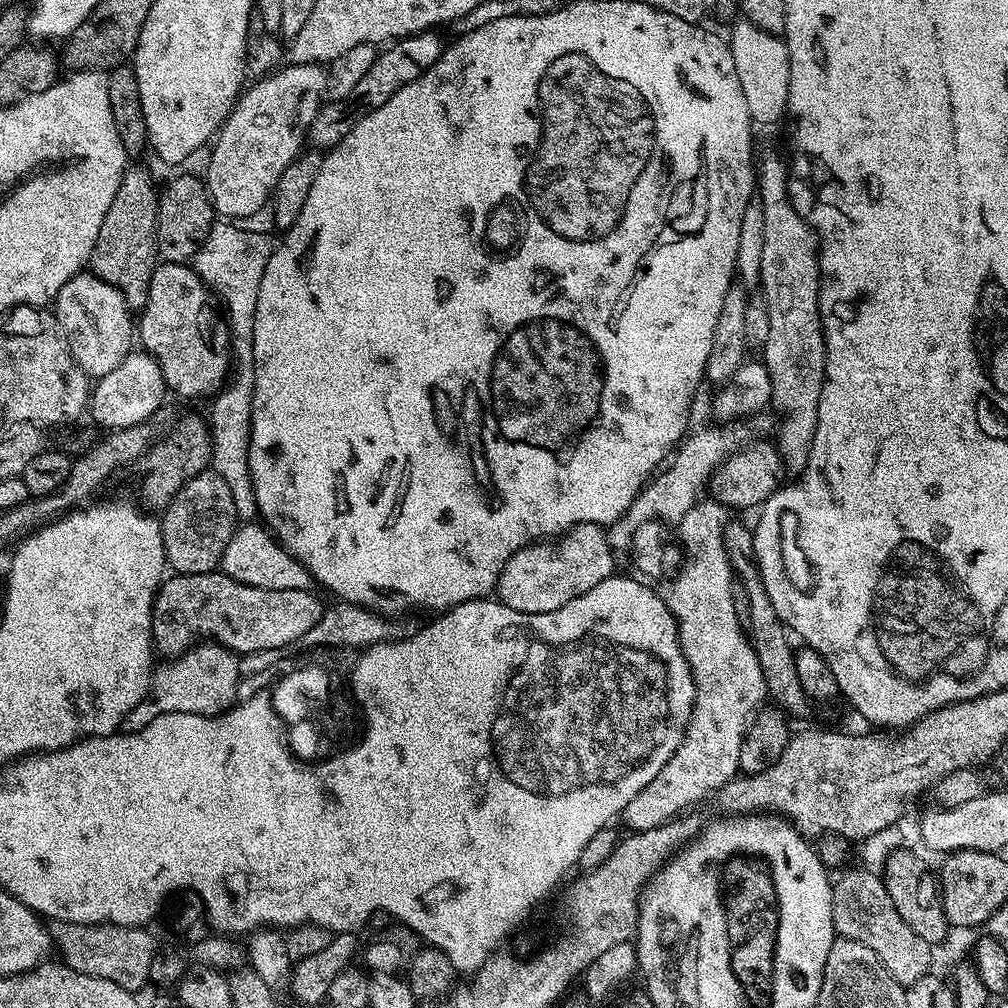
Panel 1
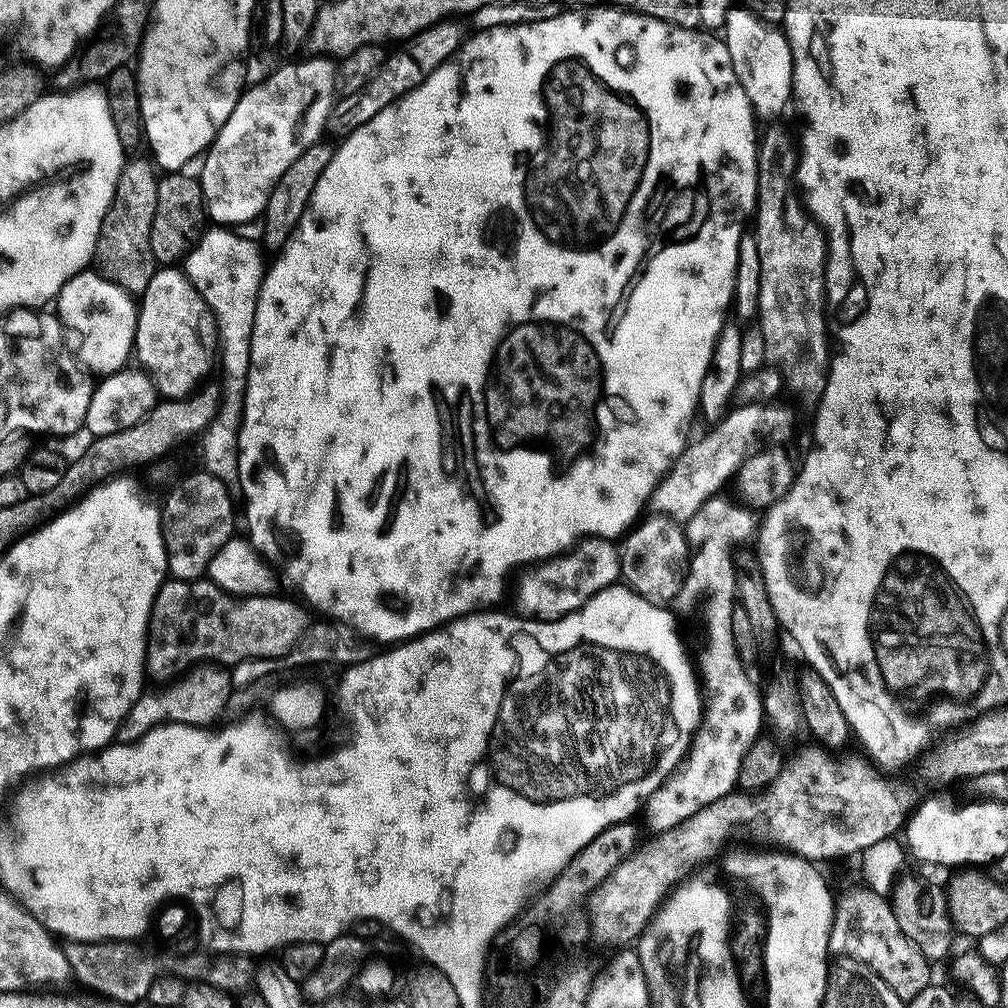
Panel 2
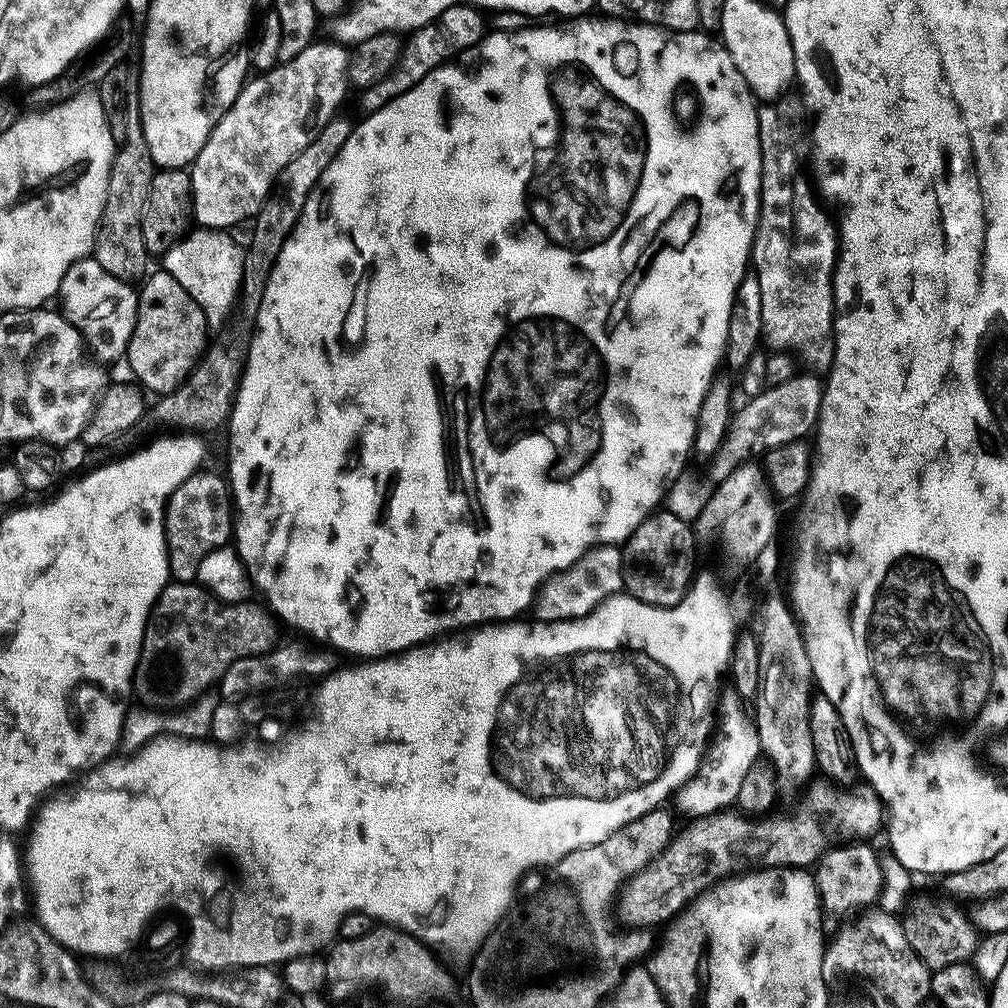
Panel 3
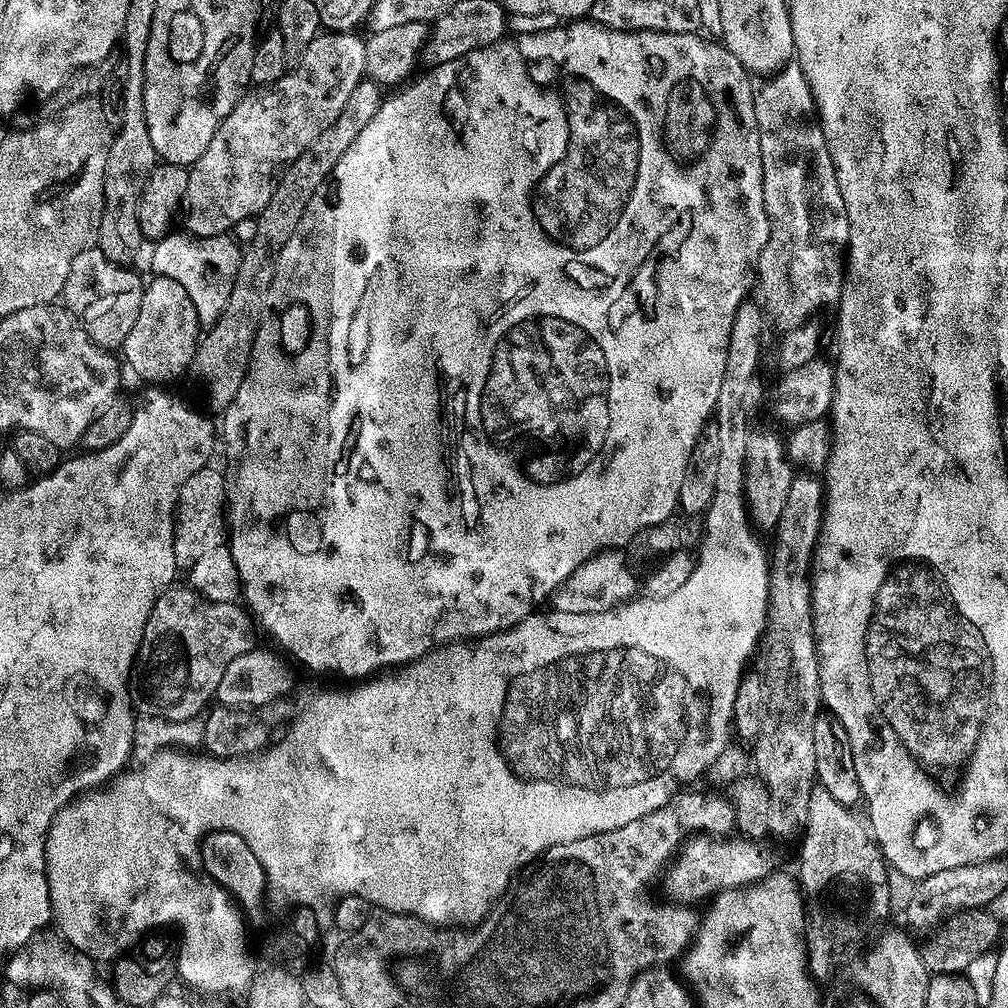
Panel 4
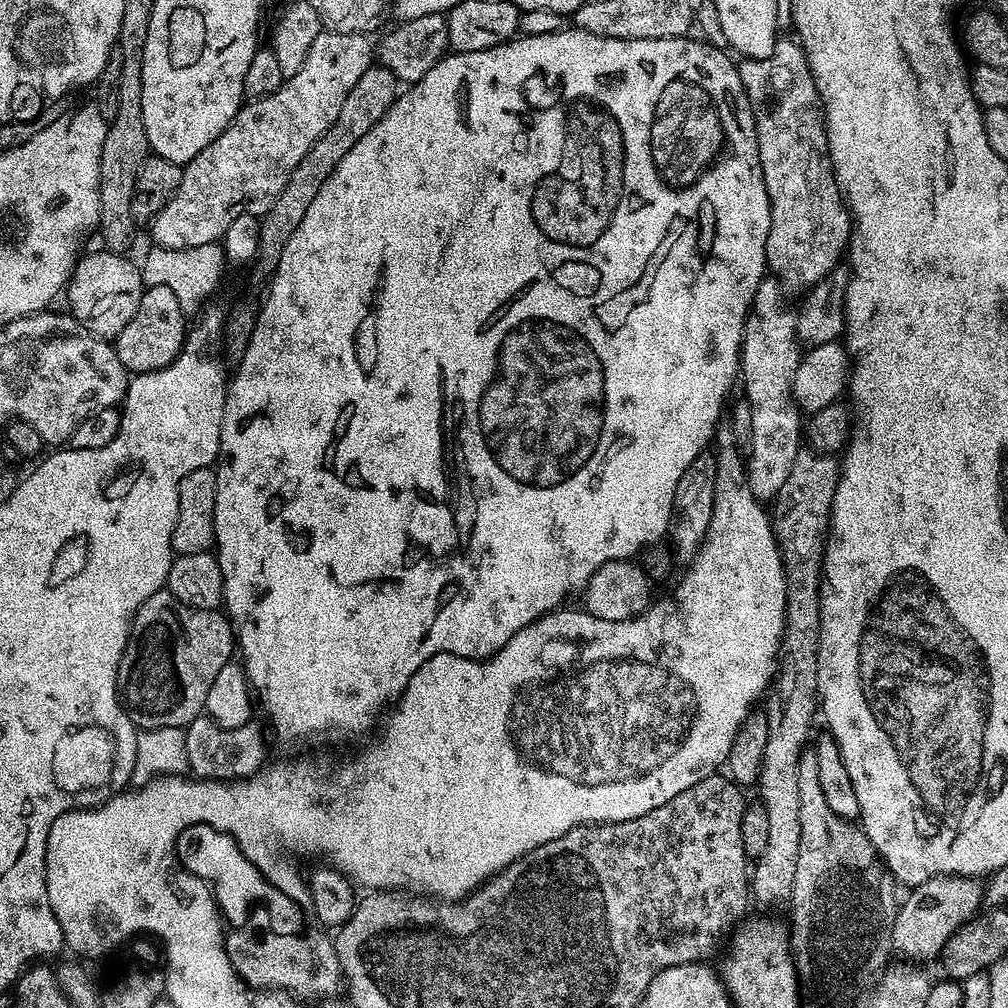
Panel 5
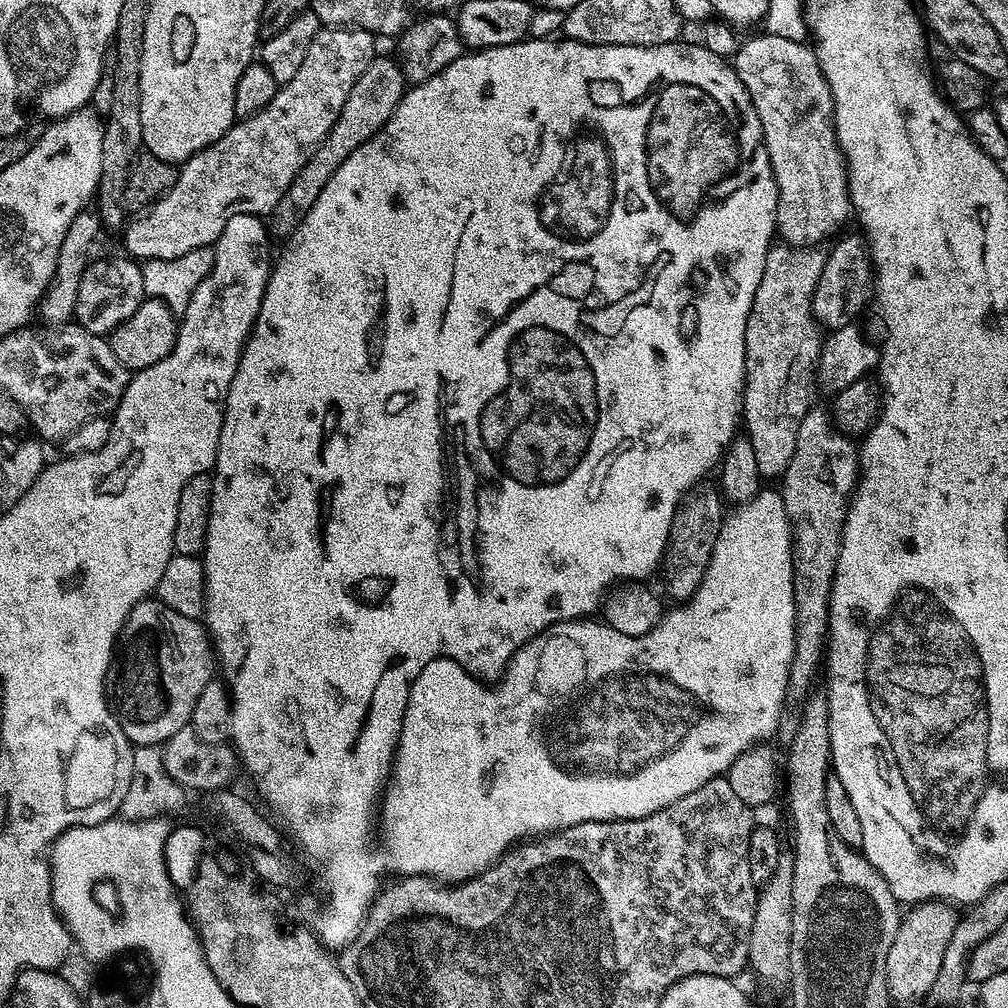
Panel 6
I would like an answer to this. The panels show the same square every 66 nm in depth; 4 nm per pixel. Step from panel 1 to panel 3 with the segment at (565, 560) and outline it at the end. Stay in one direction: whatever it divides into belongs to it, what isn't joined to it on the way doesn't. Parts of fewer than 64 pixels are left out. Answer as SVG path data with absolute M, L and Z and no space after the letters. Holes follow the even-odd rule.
M602 544L591 548L578 562L566 570L556 572L540 585L534 601L535 619L577 620L590 614L599 604L610 596L617 595L624 588L623 558L621 549L611 544Z

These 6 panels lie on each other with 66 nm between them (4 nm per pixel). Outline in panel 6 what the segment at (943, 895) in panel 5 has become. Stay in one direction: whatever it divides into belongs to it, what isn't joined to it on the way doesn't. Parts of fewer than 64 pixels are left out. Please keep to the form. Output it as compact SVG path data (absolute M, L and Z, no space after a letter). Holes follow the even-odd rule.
M924 901L913 905L901 917L898 933L887 954L888 993L893 1001L899 1003L898 1001L912 1002L925 999L938 976L946 947L958 919L957 909L945 901Z

